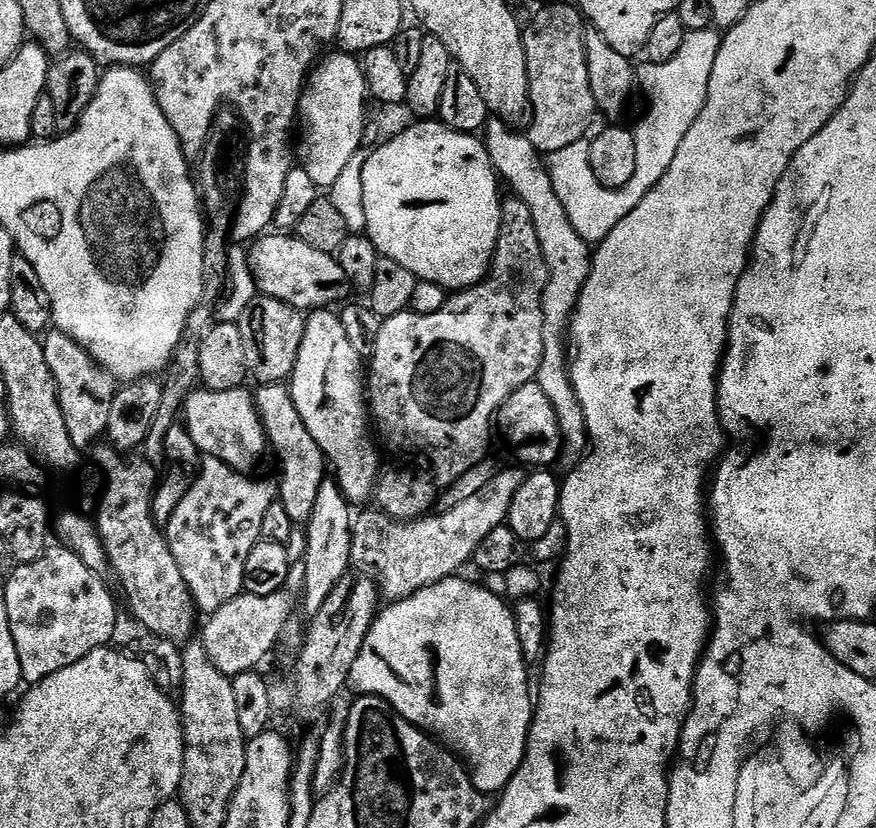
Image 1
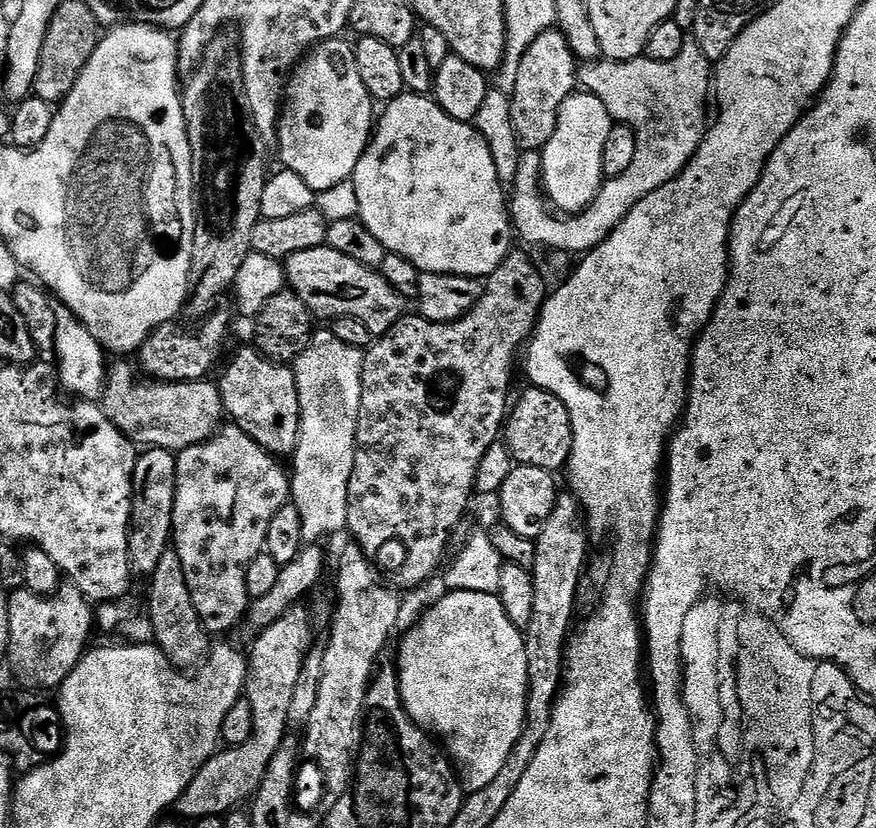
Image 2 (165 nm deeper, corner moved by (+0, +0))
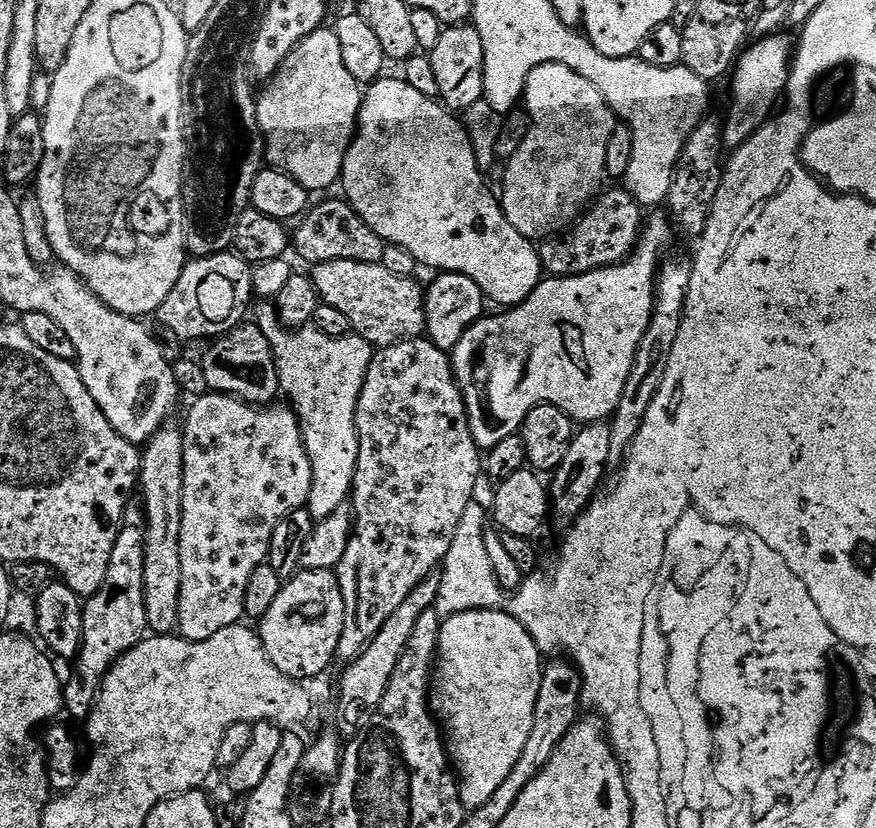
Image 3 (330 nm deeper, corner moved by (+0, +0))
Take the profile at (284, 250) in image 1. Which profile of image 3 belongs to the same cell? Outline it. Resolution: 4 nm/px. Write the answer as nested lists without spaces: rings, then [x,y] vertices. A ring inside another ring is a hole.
[[[335,260],[315,265],[310,272],[316,293],[349,319],[351,331],[377,349],[388,348],[403,340],[419,337],[425,331],[425,289],[419,279],[390,274],[383,264],[363,264]]]

